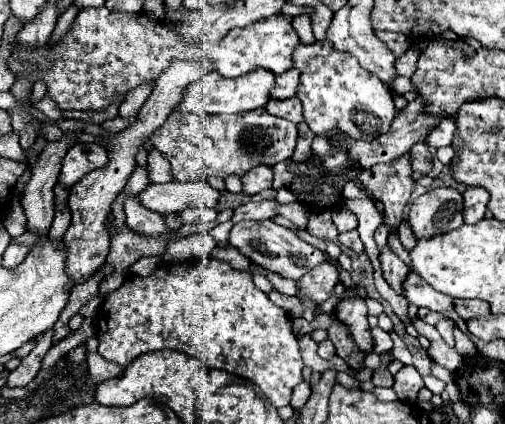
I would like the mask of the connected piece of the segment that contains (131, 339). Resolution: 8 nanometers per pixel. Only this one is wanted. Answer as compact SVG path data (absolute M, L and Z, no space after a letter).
M214 258L162 266L146 278L128 276L126 282L104 300L98 312L98 340L98 352L108 362L116 362L120 366L128 366L134 358L146 352L164 348L200 358L208 368L224 370L256 384L274 408L288 406L292 390L302 380L298 340L286 312L272 304L270 298L254 286L250 274L238 272Z

